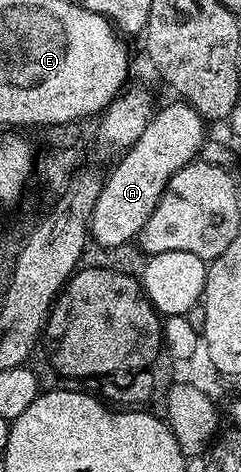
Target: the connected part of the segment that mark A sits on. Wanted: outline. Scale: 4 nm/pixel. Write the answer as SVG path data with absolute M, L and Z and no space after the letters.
M173 99L162 109L160 106L150 117L143 135L120 154L121 162L104 178L89 220L92 240L97 240L105 249L117 249L132 237L134 240L155 209L155 203L159 203L171 175L194 160L206 140L206 122L195 107L182 99Z

